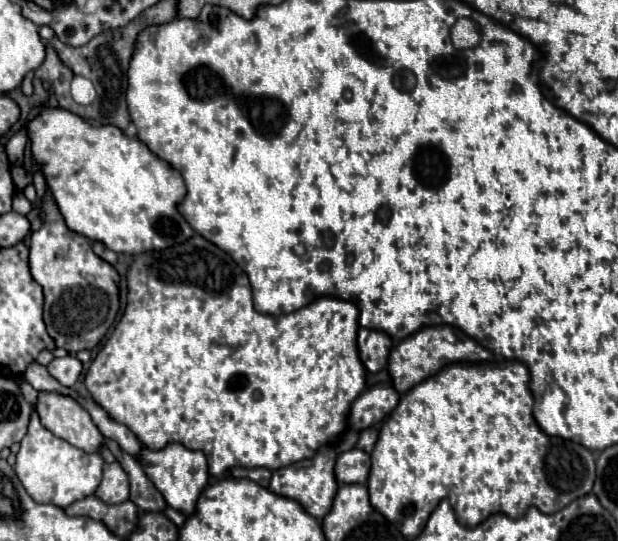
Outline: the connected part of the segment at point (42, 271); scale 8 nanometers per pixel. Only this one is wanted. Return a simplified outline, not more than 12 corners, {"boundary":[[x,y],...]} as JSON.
{"boundary":[[53,206],[29,270],[57,348],[91,350],[119,312],[117,270]]}

